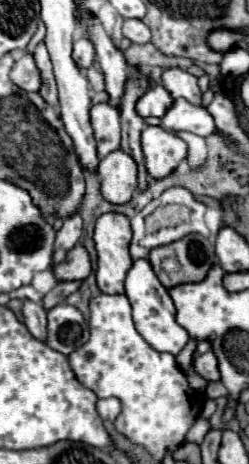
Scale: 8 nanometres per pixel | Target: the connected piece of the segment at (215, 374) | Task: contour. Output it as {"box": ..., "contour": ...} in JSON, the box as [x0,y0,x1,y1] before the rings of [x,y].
{"box":[194,350,220,380],"contour":[[[208,350],[206,354],[200,354],[194,360],[194,368],[196,372],[206,378],[206,380],[220,380],[220,370],[218,370],[218,360],[216,354],[212,350]]]}

